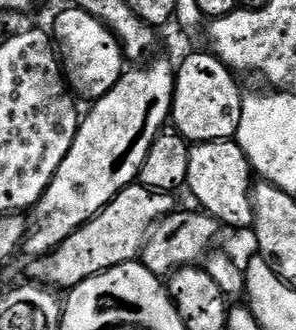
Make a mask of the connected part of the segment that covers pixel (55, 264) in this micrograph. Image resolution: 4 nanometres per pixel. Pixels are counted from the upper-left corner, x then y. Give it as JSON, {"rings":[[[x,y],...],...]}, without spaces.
{"rings":[[[138,183],[129,186],[116,195],[98,215],[89,219],[89,223],[73,231],[73,235],[69,235],[69,239],[65,239],[53,252],[34,258],[27,269],[32,278],[28,278],[55,291],[70,291],[93,275],[136,260],[142,254],[143,244],[155,224],[168,213],[176,212],[175,197],[174,192],[162,193]]]}

